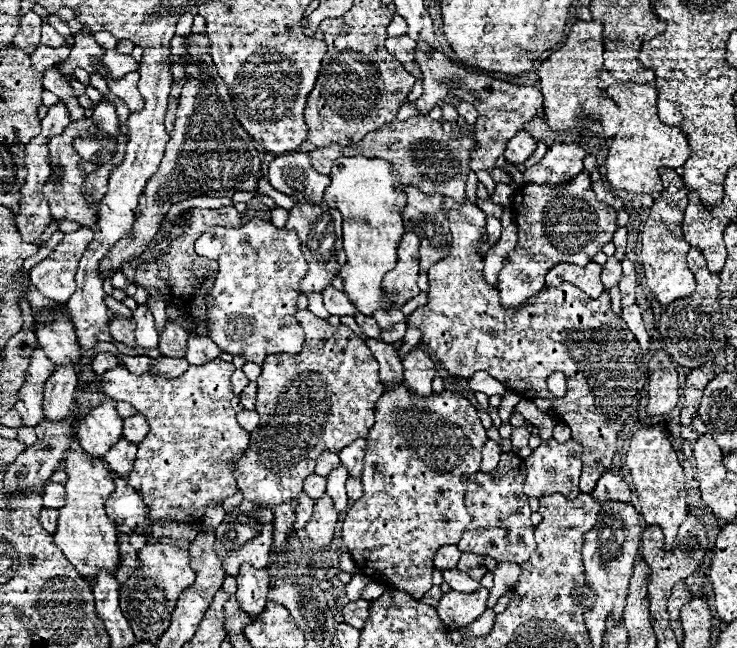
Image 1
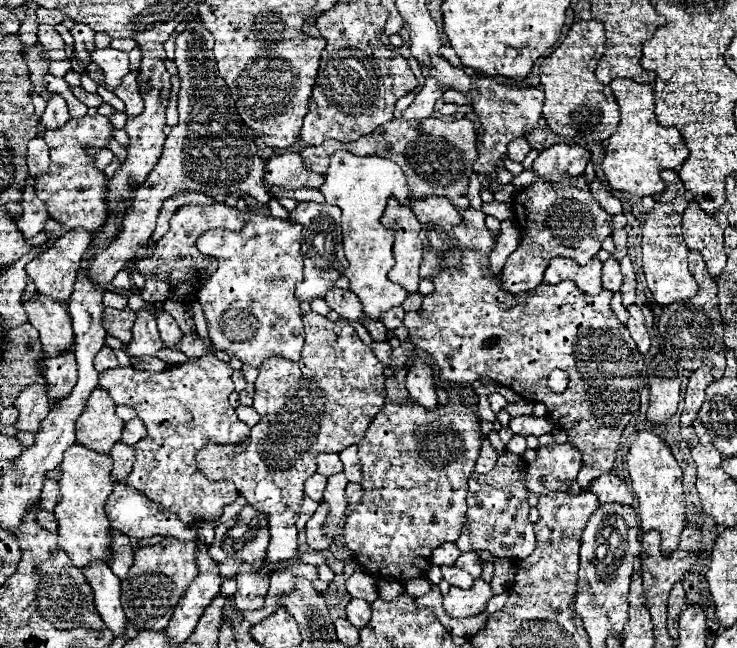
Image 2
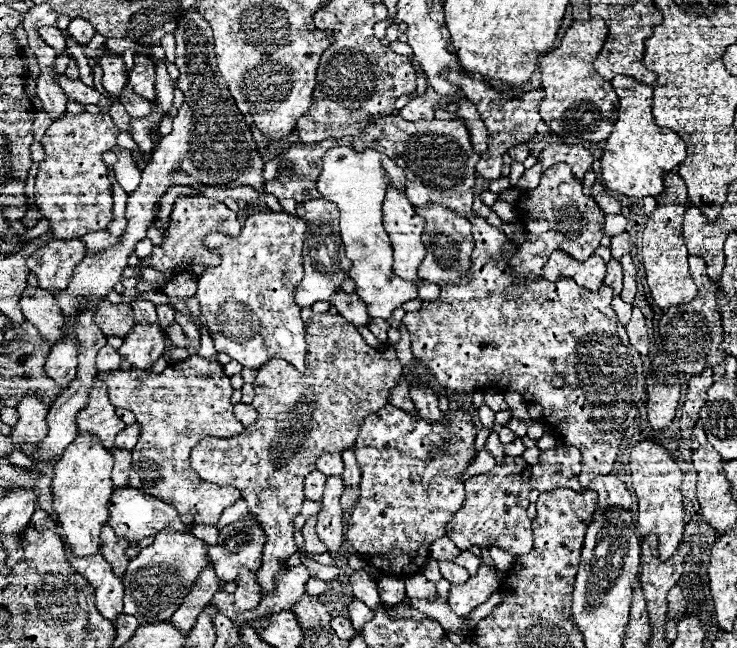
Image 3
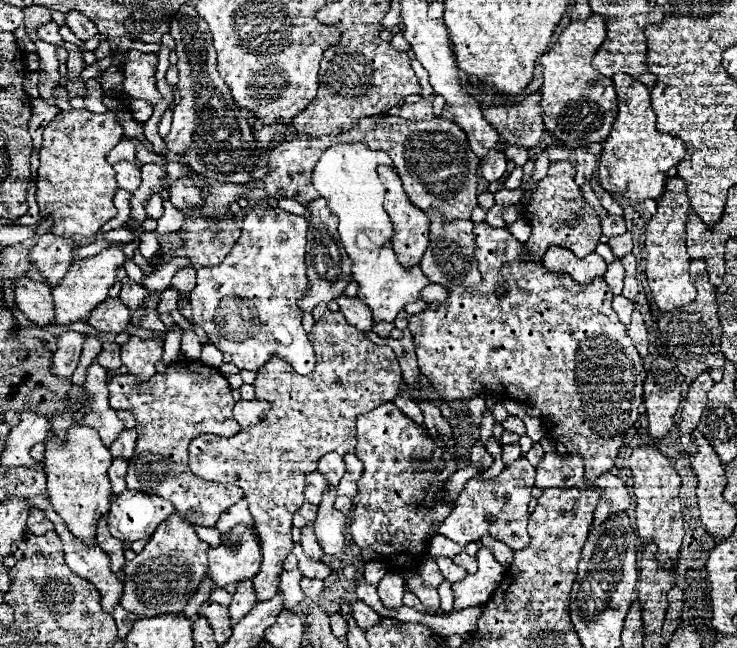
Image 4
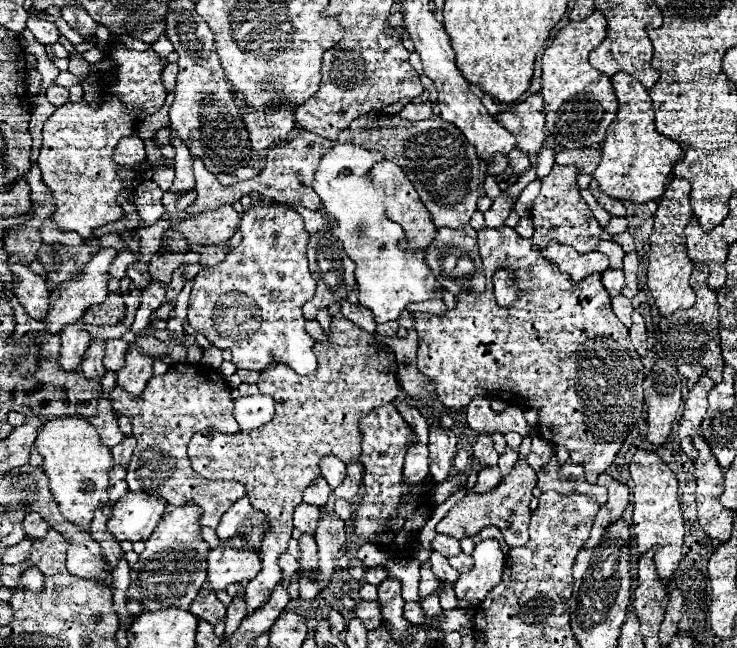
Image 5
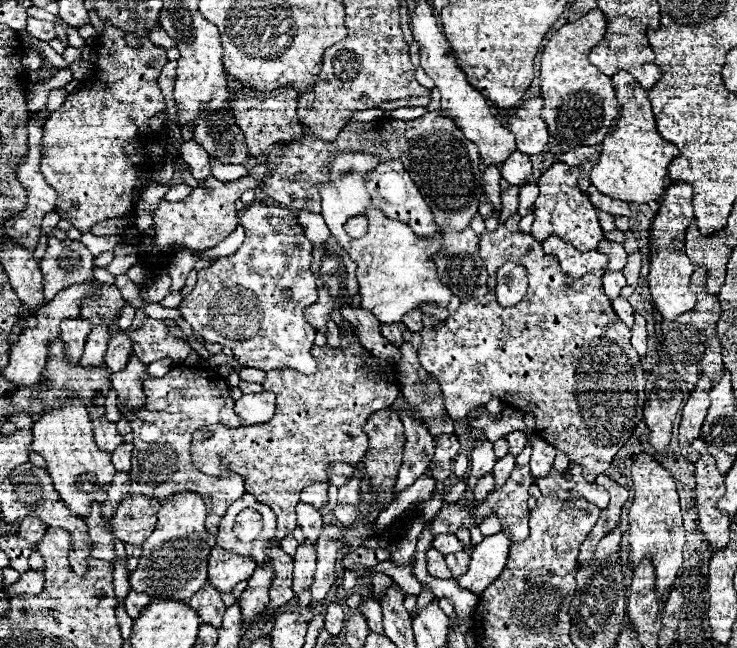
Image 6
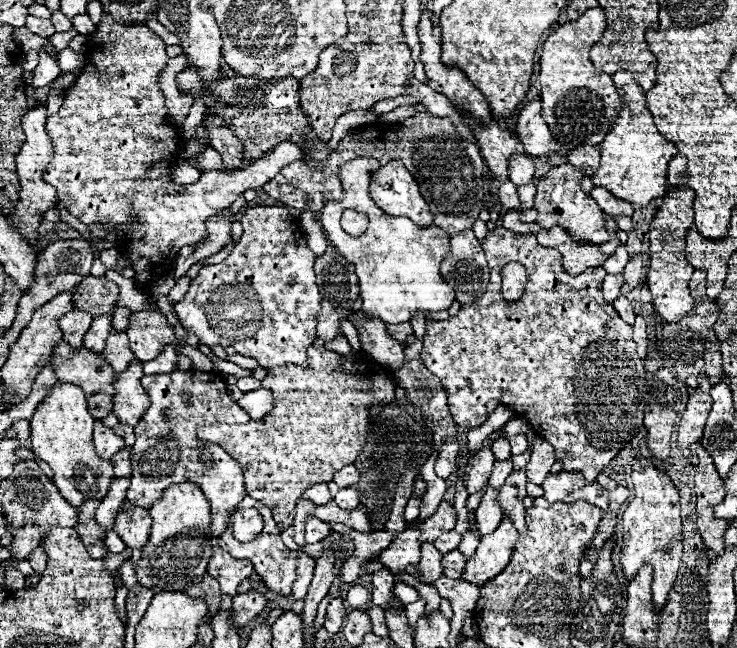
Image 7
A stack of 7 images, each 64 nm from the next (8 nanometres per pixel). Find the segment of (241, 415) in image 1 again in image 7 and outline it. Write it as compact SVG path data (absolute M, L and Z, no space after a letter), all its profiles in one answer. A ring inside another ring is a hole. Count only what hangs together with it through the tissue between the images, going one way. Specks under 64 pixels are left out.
M268 388L250 390L238 400L238 404L250 414L252 420L262 420L262 416L266 416L266 412L272 408L272 392Z

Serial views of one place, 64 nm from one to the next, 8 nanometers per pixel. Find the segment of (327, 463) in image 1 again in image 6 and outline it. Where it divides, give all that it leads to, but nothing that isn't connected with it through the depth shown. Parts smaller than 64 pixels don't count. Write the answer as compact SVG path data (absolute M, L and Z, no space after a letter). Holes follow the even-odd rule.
M334 462L330 466L330 484L334 484L334 486L344 486L352 476L354 476L354 466L352 464Z

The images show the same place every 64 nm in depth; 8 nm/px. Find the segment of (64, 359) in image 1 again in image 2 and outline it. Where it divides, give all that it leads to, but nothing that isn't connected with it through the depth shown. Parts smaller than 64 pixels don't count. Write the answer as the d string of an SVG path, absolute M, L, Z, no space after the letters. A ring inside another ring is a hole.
M34 292L28 302L22 304L28 314L28 322L40 332L40 342L46 356L70 350L74 344L74 332L66 308L46 294Z

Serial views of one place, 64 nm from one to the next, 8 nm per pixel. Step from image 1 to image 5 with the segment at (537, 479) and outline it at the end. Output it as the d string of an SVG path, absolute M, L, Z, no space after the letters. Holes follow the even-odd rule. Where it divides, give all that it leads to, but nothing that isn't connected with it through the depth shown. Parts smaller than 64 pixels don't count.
M552 458L538 472L538 488L542 492L558 490L558 494L592 494L592 498L596 498L600 506L604 506L608 498L606 488L586 482L582 464L574 464L574 462L558 464L556 458Z

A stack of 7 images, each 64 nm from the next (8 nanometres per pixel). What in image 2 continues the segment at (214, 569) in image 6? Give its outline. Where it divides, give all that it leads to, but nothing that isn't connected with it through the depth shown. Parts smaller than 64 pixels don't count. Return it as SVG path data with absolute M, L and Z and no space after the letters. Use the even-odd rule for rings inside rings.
M246 506L238 514L236 520L216 526L216 538L214 538L214 544L210 544L208 554L218 562L222 578L234 578L242 564L250 564L252 568L262 566L262 562L266 558L268 540L270 540L270 532L268 532L268 522L266 522L264 514L260 514L258 510L252 510L250 506Z

